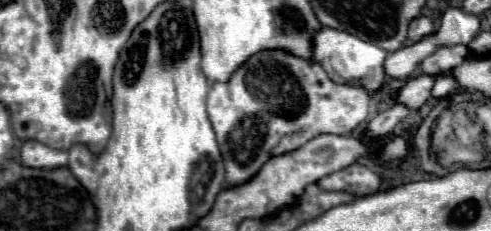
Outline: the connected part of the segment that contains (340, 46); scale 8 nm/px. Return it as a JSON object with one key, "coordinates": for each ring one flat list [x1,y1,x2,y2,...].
{"coordinates":[[321,26,311,36,311,42,313,42,313,58,325,68,325,72,329,72,331,80,337,80,337,84,343,84,343,82,365,84,365,88,369,88,369,92,377,90,383,84,383,78,385,78,383,62,387,56,387,52,383,48,369,44,349,32,327,28,327,26]]}

